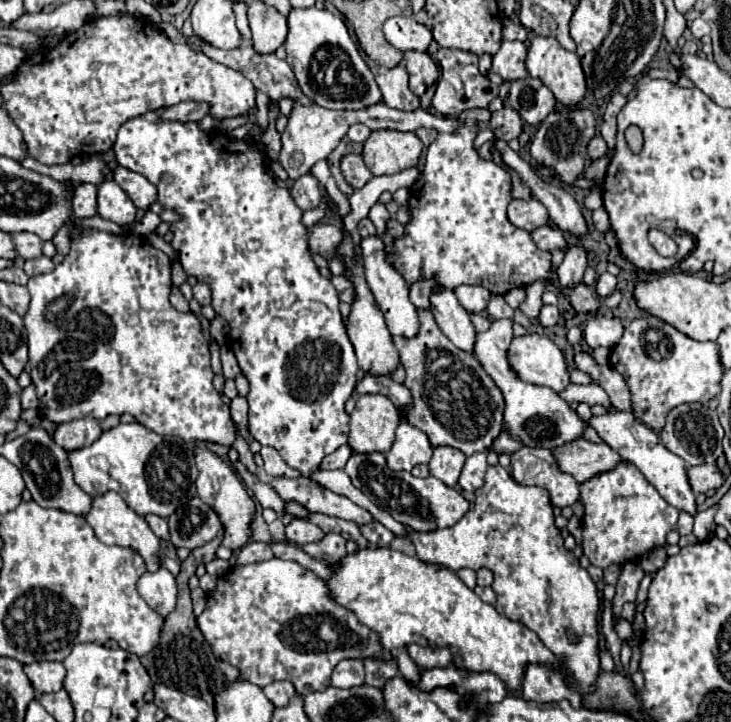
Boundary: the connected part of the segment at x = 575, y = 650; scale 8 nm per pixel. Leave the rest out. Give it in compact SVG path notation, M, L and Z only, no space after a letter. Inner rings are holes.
M501 465L489 467L485 485L475 491L477 499L473 509L463 515L463 519L449 527L437 529L431 533L411 533L411 541L417 549L417 557L427 563L439 563L453 571L463 567L481 569L487 567L493 571L493 591L497 593L495 609L513 619L525 623L531 631L539 635L543 645L553 651L557 659L565 663L573 679L579 683L581 691L593 689L597 683L599 665L599 595L589 573L579 565L577 557L563 547L563 537L553 523L553 505L549 493L543 487L525 487L513 481L511 473Z

